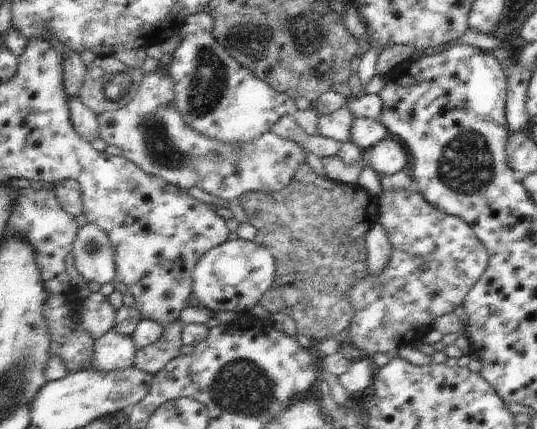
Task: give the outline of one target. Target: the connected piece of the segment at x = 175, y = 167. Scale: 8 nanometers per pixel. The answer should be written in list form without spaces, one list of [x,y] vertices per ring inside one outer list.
[[[143,74],[133,100],[117,112],[99,114],[99,124],[101,138],[107,144],[119,146],[123,156],[131,158],[147,174],[159,176],[185,192],[191,186],[199,186],[227,200],[239,200],[247,192],[269,194],[269,190],[285,188],[309,154],[297,142],[281,138],[275,132],[267,132],[245,144],[221,144],[197,134],[177,112],[173,82],[167,74]]]

